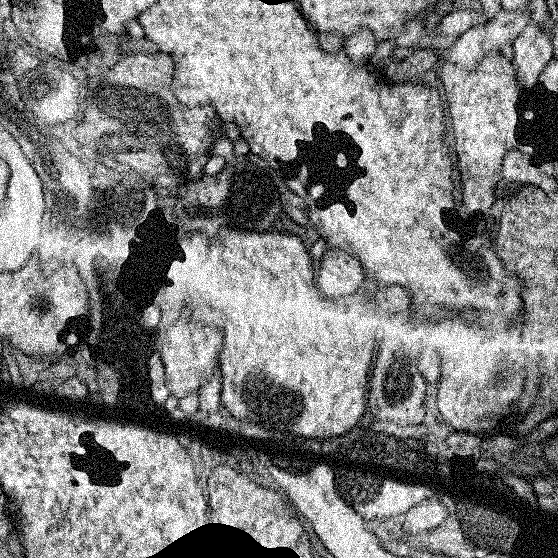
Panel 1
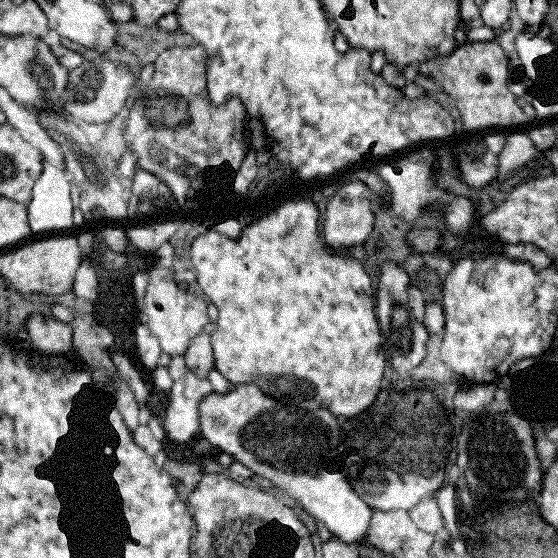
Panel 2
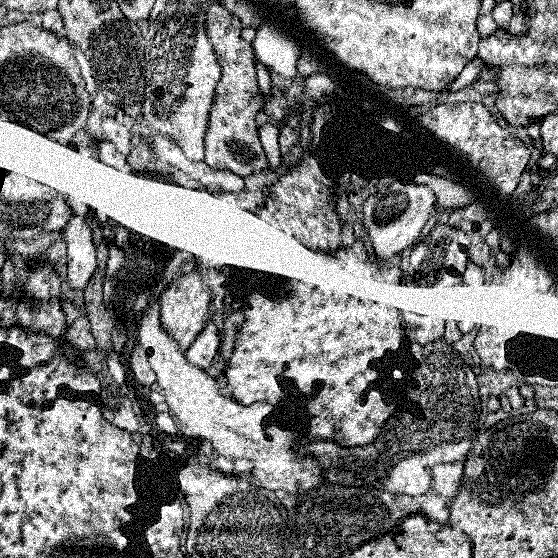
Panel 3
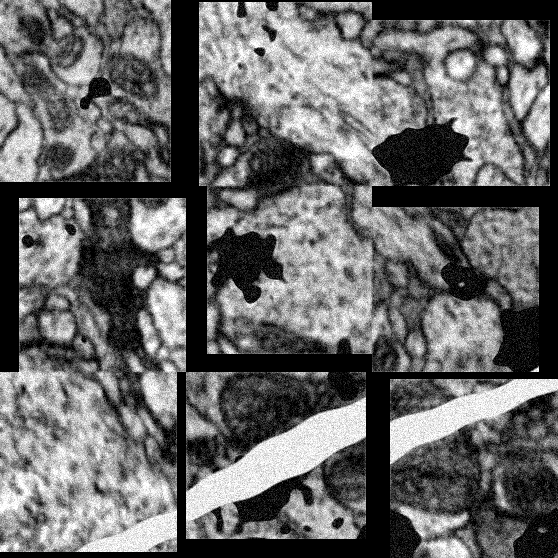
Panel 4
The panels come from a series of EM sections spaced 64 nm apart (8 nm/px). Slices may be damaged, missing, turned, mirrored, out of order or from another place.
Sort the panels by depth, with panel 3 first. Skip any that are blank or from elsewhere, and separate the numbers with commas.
3, 2, 4, 1

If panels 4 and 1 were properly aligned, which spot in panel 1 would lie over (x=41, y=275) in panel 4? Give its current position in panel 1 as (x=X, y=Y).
(x=49, y=342)

